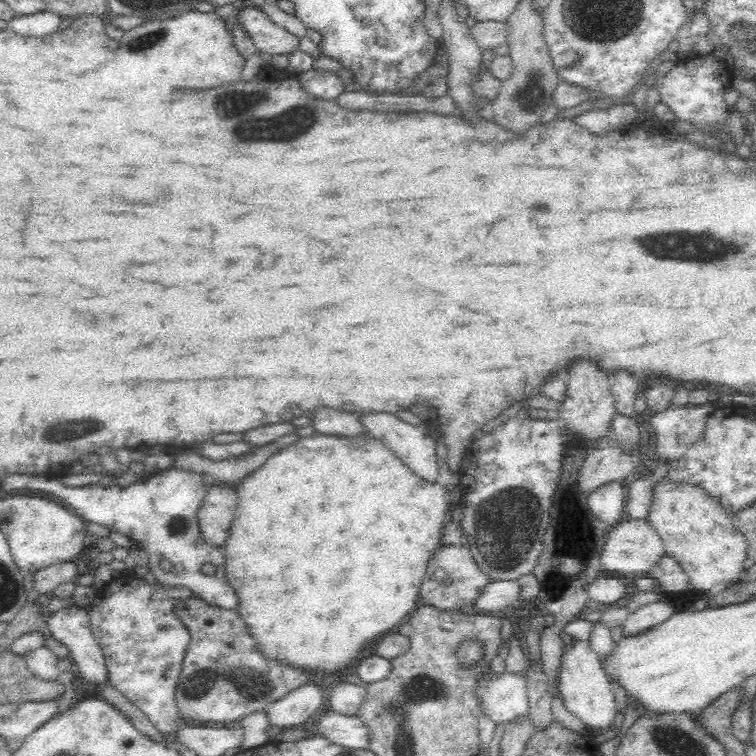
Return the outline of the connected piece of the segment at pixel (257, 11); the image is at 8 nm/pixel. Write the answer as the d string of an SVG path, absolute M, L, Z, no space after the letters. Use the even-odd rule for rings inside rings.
M250 4L240 12L239 18L252 36L258 52L290 54L300 46L300 38L274 23L260 8Z

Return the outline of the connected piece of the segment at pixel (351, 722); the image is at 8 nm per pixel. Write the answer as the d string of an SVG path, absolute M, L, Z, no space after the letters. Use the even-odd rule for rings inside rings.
M329 709L312 727L314 732L318 732L336 745L372 752L370 731L357 715L346 716Z

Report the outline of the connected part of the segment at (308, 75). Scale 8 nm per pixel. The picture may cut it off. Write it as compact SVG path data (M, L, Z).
M312 68L298 74L303 86L320 98L337 98L346 90L346 83L348 83L342 80L342 76L336 70Z

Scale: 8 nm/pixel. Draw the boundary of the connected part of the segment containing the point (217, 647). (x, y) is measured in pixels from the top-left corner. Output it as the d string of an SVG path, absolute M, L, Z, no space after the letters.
M192 598L178 608L178 615L192 635L175 692L180 719L221 726L262 711L270 702L309 684L306 673L263 658L235 609Z

